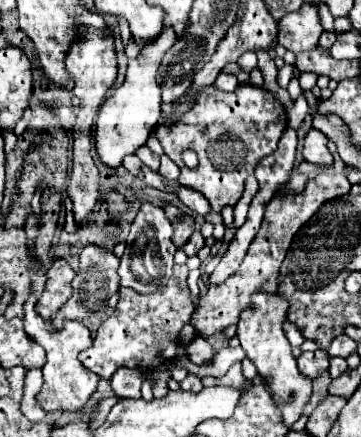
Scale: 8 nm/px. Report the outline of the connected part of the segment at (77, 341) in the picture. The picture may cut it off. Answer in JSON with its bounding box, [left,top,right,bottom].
[24,272,98,412]

